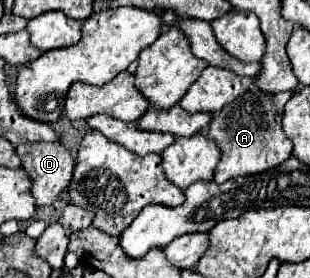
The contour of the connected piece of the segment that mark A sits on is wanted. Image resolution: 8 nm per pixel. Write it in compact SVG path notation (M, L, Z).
M253 84L243 96L239 96L239 100L233 100L231 104L227 104L227 108L213 116L207 136L219 144L223 154L221 162L215 168L213 180L217 184L237 176L265 172L273 166L279 166L291 156L293 144L281 130L283 106L291 96L293 92L281 92L279 96L263 96L263 92L259 92L259 88L255 88Z

